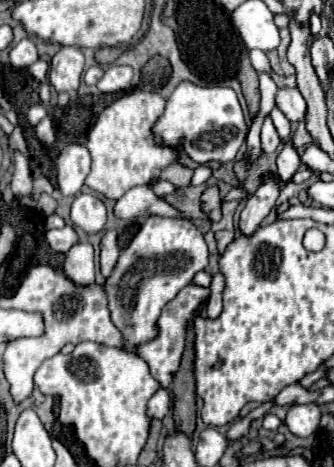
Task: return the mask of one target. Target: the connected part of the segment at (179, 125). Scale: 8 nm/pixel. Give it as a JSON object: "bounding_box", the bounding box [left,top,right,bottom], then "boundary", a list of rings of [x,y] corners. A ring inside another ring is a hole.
{"bounding_box":[152,81,246,163],"boundary":[[[188,81],[174,89],[152,131],[162,139],[162,145],[184,151],[196,163],[232,161],[246,139],[246,123],[236,93],[222,85],[198,87]]]}

